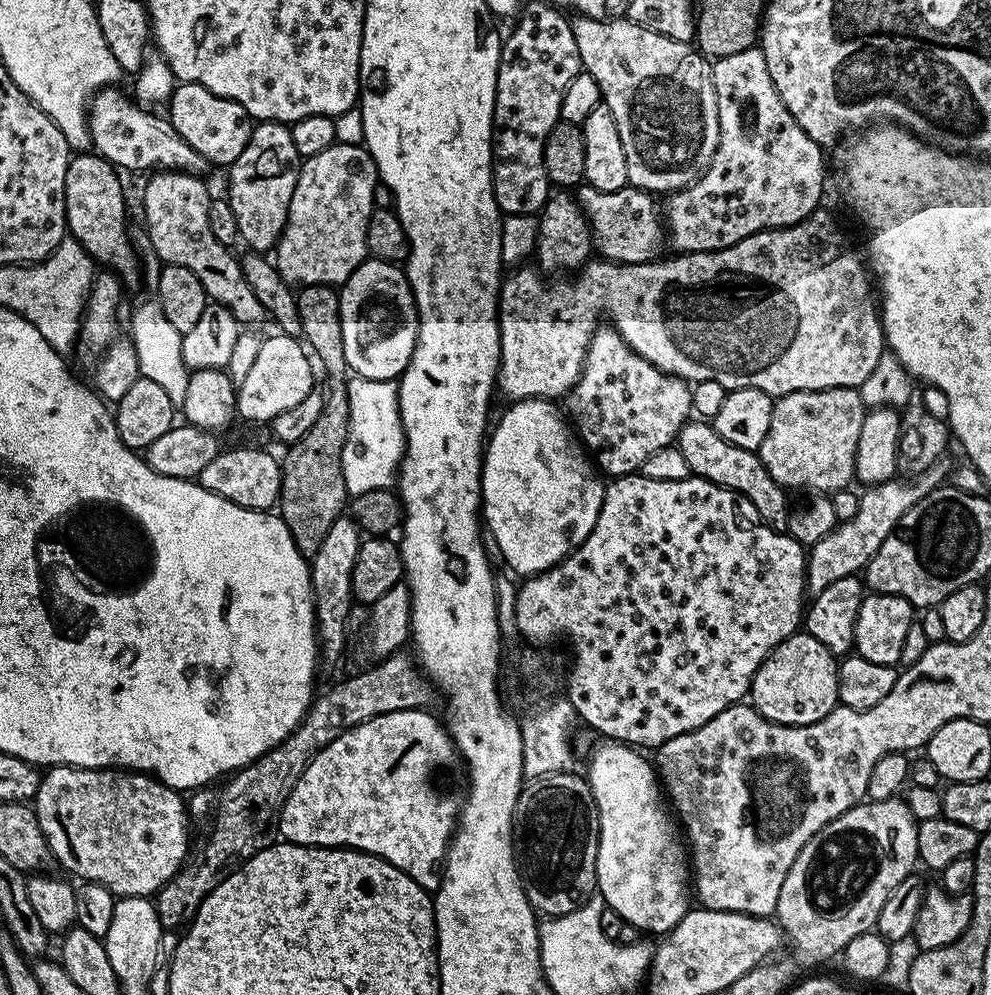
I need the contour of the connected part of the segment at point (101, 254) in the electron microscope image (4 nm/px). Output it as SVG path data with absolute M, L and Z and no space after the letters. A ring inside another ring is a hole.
M76 154L69 159L64 187L66 228L97 265L111 270L125 285L141 279L138 257L130 239L130 223L124 217L121 173L99 154Z

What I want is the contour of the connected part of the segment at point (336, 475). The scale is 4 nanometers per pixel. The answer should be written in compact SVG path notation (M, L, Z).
M332 376L332 392L325 395L322 414L318 422L306 430L306 438L294 442L282 456L280 470L280 498L278 515L290 530L300 553L311 558L322 546L330 526L345 511L344 503L350 500L343 480L342 454L348 436L350 406L347 398L348 382Z

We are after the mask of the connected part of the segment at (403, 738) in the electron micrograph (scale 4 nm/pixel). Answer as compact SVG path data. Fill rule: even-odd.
M411 708L382 714L334 738L334 742L308 763L302 778L298 778L298 786L294 786L288 795L288 801L280 811L279 835L290 844L355 848L358 852L381 856L386 862L398 866L398 870L410 874L410 878L428 893L435 893L442 879L441 861L445 859L458 823L458 809L466 784L462 779L456 745L448 735L447 727L441 721L439 724L430 713Z

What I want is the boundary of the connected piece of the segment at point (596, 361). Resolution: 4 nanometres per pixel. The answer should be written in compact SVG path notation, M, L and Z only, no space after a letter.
M611 326L597 327L589 340L584 369L580 371L576 385L568 391L566 403L566 412L574 425L574 431L590 453L595 467L601 473L609 472L609 477L612 478L639 473L646 458L669 447L693 415L692 388L689 381L658 370L647 358L633 352Z

